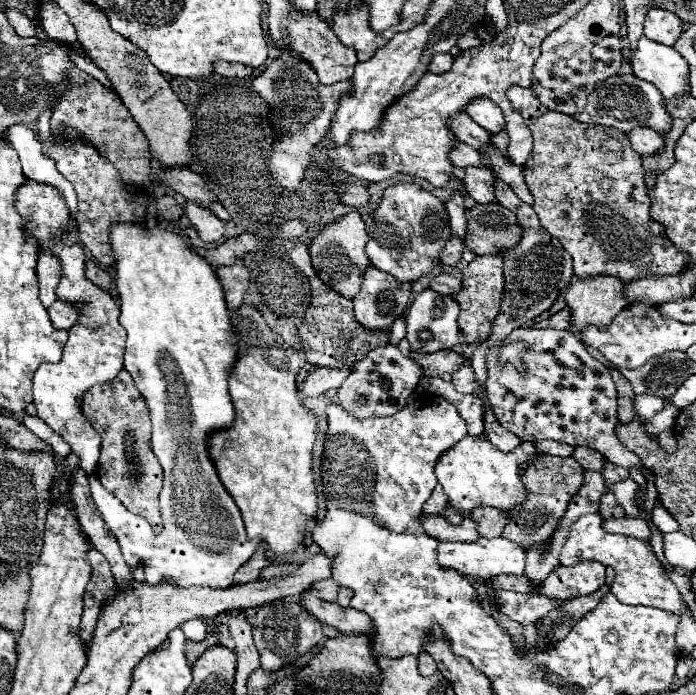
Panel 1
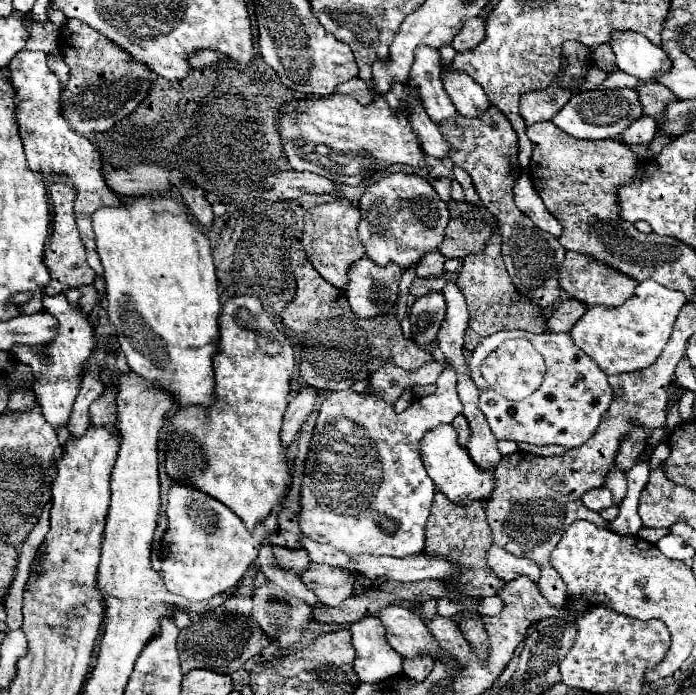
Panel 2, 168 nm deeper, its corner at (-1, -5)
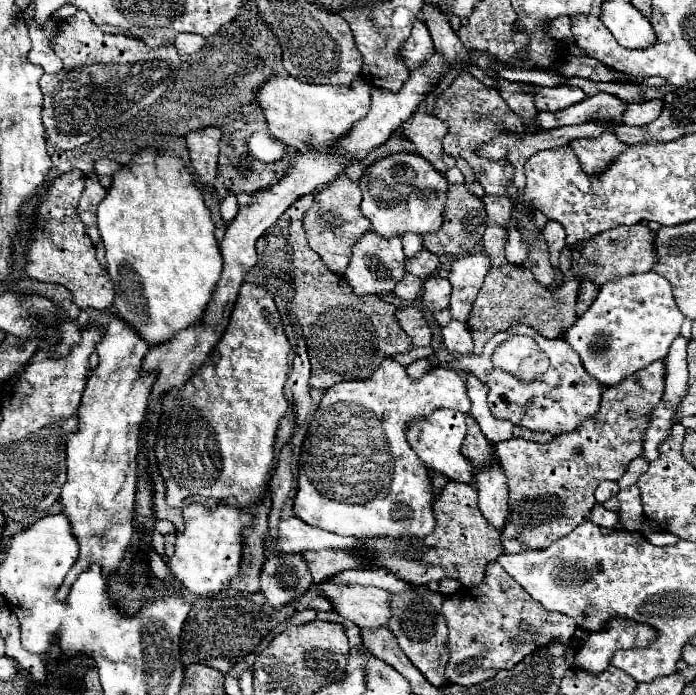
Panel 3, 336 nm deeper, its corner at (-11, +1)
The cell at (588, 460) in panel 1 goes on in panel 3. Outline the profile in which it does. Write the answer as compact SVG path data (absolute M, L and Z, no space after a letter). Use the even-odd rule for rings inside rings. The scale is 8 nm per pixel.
M631 486L627 490L621 490L617 494L621 508L619 508L619 530L641 530L643 524L643 512L641 512L641 498L639 498L639 488Z

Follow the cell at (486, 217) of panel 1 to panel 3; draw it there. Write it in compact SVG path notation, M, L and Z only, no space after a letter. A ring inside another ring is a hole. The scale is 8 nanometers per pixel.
M451 184L447 190L447 204L443 214L443 226L435 234L423 234L423 246L425 250L433 254L451 254L451 256L463 256L473 252L475 242L481 240L487 224L487 214L483 208L483 202L469 194L465 184Z

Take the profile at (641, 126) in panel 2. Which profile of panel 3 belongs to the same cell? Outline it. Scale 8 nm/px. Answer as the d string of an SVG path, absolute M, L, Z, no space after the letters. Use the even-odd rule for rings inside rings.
M659 98L627 104L627 108L623 112L623 124L627 124L627 126L651 124L651 120L655 120L661 114L661 108L663 108L663 100L659 100Z

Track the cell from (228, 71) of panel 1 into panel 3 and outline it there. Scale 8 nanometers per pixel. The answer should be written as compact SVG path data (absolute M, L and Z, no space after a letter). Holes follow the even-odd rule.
M177 34L175 36L175 48L183 54L193 54L197 50L201 50L201 46L205 44L203 36L193 36L193 34Z

